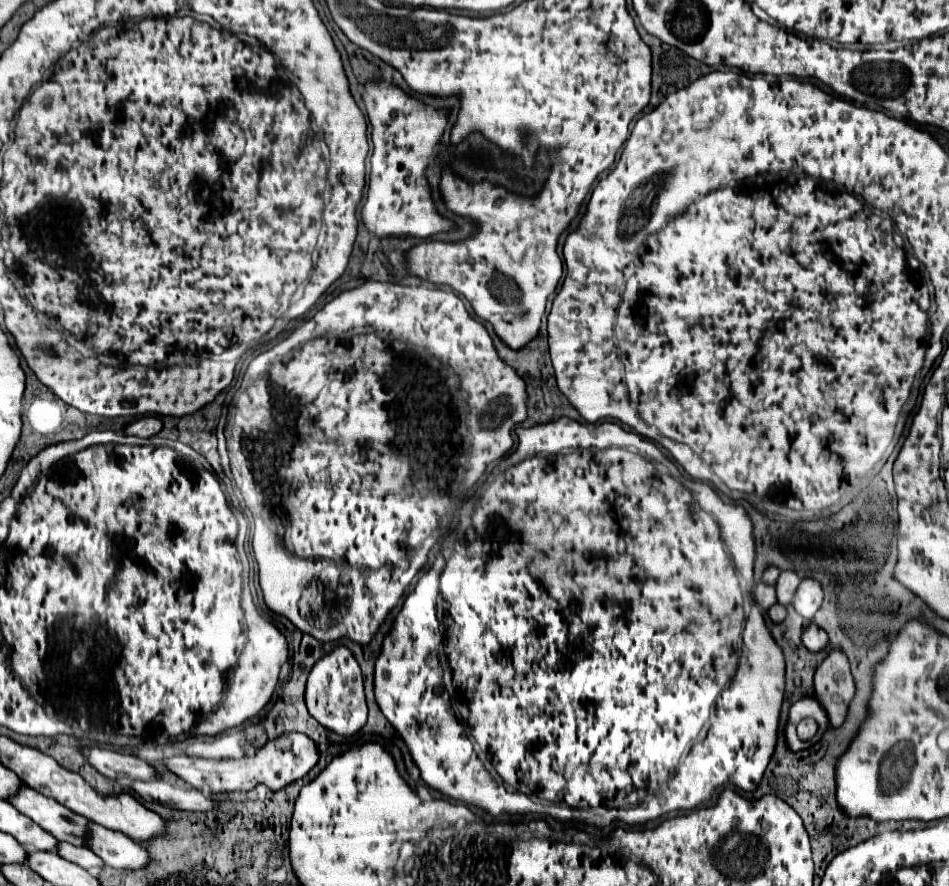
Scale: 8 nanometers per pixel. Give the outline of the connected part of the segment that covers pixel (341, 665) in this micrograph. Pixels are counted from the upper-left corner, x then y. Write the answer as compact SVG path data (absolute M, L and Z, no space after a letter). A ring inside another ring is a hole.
M338 644L332 652L324 654L310 670L306 682L306 708L308 714L326 730L340 734L340 736L354 736L366 724L368 708L364 698L362 686L362 672L354 658L354 654L344 646Z

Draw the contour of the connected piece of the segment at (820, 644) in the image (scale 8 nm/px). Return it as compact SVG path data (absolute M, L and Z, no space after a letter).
M814 622L808 626L808 630L804 630L802 640L804 640L806 648L812 648L812 652L818 652L828 646L828 634L820 626L816 626Z

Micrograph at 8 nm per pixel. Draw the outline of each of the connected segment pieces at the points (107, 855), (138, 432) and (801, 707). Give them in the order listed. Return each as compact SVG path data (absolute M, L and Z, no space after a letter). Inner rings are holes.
M96 824L96 844L92 844L92 852L118 870L142 870L152 862L148 848L140 842L128 838L124 832L108 830L100 824Z
M144 416L144 418L138 418L136 422L132 422L126 428L126 434L134 434L134 436L140 436L140 438L150 438L150 436L156 436L160 430L162 430L162 420L160 418Z
M804 696L804 698L800 698L798 702L794 702L792 708L790 708L788 724L786 724L786 740L788 740L788 744L790 744L792 750L804 750L804 748L812 746L814 742L818 742L828 726L830 726L830 722L828 722L828 716L826 716L824 706L822 706L814 696ZM806 716L810 716L810 718L814 718L814 720L818 722L818 734L816 734L812 740L802 742L802 740L796 736L796 726L798 726L798 722L800 722L802 718L806 718Z

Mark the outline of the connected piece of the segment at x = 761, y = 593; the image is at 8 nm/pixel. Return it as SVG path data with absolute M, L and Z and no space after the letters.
M760 582L760 584L754 588L754 598L756 598L760 610L766 612L772 604L776 604L776 588Z

